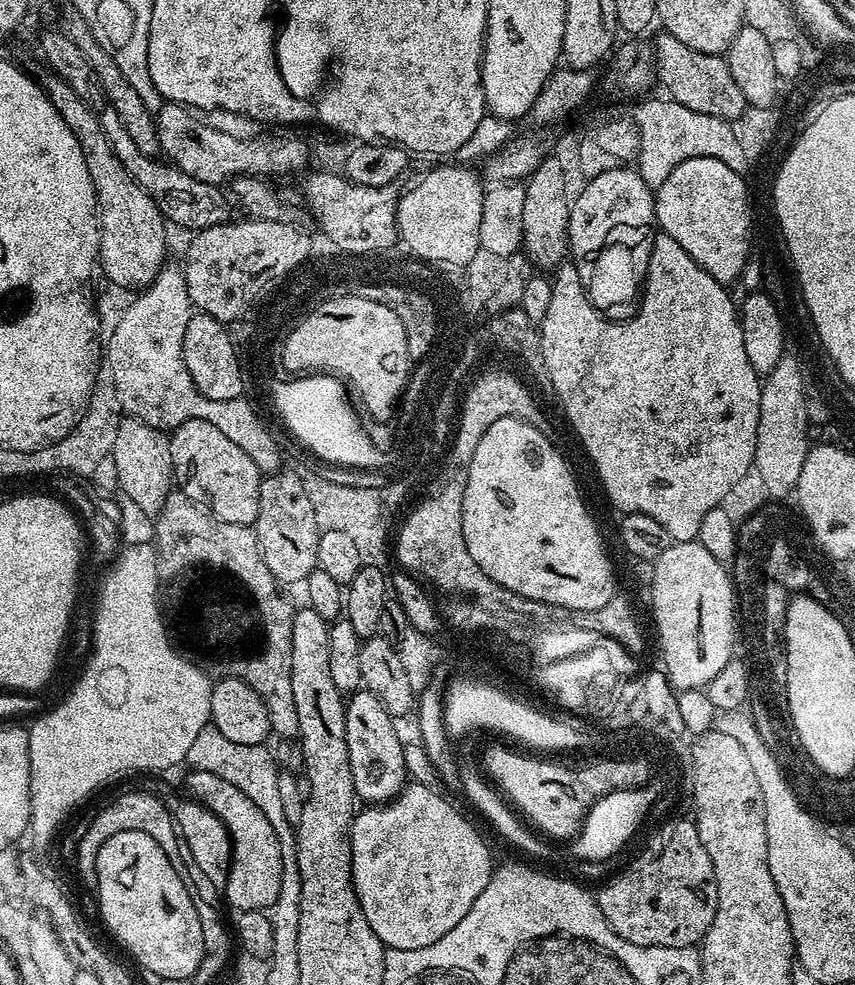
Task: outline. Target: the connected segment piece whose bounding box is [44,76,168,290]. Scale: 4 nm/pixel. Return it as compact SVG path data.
M63 78L48 80L44 93L50 98L54 110L62 114L66 126L72 128L78 138L82 158L86 158L86 170L90 170L90 182L94 182L96 206L100 218L100 259L99 267L108 275L108 284L133 290L144 290L158 278L158 274L166 266L164 255L168 248L164 245L164 228L166 221L158 206L130 178L126 166L118 162L118 154L114 154L114 146L110 146L110 138L106 138L106 130L102 130L102 122L97 109L90 107L79 94Z

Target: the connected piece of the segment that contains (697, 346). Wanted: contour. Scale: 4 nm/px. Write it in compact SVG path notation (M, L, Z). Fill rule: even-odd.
M663 234L657 235L652 241L644 291L638 301L636 315L627 320L610 320L589 302L575 264L565 262L559 265L551 281L550 306L546 310L546 318L538 326L538 343L540 353L544 356L546 380L552 383L577 438L584 443L584 448L600 475L600 484L604 487L605 494L612 499L614 507L621 508L621 513L654 518L654 522L658 522L658 526L662 526L662 530L666 530L673 541L695 541L698 529L702 527L702 517L710 510L721 507L731 491L741 486L745 476L753 471L756 459L762 380L757 376L754 366L750 366L750 358L746 358L746 342L742 342L737 301L732 301L728 297L729 289L710 274L706 274L706 270L702 270L702 266L698 266L698 262L694 262L694 258L690 258L690 254L686 254L686 250L682 250L682 246L674 242L674 238Z

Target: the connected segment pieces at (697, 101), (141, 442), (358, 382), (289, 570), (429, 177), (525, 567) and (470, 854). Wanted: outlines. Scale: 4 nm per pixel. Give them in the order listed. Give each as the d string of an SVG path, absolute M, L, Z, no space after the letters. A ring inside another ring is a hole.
M661 31L660 37L654 40L654 55L659 79L664 80L668 92L675 103L702 114L717 116L729 122L739 120L746 110L746 101L738 82L728 69L728 61L723 55L710 52L699 52L674 38L669 32Z
M124 418L115 435L116 459L111 464L111 471L116 471L119 491L130 495L131 499L148 516L160 515L166 498L174 491L170 442L163 431L141 420Z
M332 296L329 302L324 302L320 307L320 311L312 311L304 320L293 325L284 340L281 362L287 369L310 371L313 367L323 366L341 372L347 383L358 386L359 392L369 398L373 413L383 418L390 411L392 396L400 393L402 373L408 368L407 355L406 330L395 310L362 297Z
M287 470L279 474L268 474L261 479L260 497L258 498L258 518L254 525L258 538L258 546L262 550L262 558L266 566L270 566L270 574L281 585L296 584L307 581L308 575L318 568L318 542L322 531L322 524L315 520L314 509L307 497L305 481Z
M460 167L464 168L436 168L426 173L409 192L405 191L400 196L403 201L400 219L404 234L417 252L468 266L473 263L475 252L481 249L479 227L486 188L480 185L481 177L468 169L471 167Z
M518 418L499 419L482 434L478 450L474 450L466 465L468 476L464 480L462 502L462 534L466 538L466 550L470 550L470 558L482 566L491 580L515 596L552 604L558 610L573 608L571 611L576 614L593 612L617 595L612 564L563 454L544 434L541 429Z
M409 783L400 789L395 800L383 806L365 807L365 812L357 811L352 822L352 881L358 894L358 902L362 906L362 914L366 914L366 922L370 922L370 930L378 934L385 949L422 950L422 946L430 946L430 942L438 942L442 934L450 934L450 930L454 930L454 926L458 926L458 922L466 918L470 906L474 906L478 894L482 894L494 871L492 856L488 853L488 844L480 837L479 830L450 801L443 800L436 791L435 787Z

